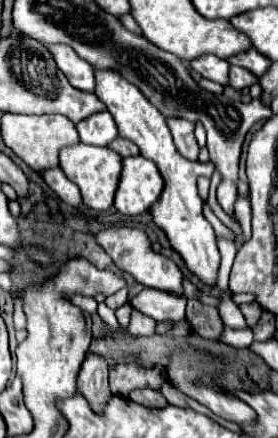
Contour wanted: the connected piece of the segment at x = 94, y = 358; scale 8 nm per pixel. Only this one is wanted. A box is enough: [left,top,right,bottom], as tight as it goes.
[79,354,111,410]

